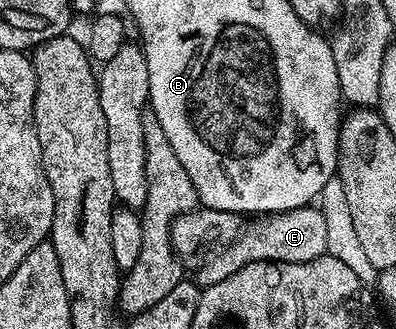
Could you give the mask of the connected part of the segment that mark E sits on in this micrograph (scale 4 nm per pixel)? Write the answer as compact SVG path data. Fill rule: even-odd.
M307 205L291 211L279 211L258 217L245 228L238 239L228 247L230 255L223 259L214 259L198 271L196 282L199 288L211 287L216 281L224 281L247 263L303 263L326 254L328 232L324 226L324 217L317 206Z

